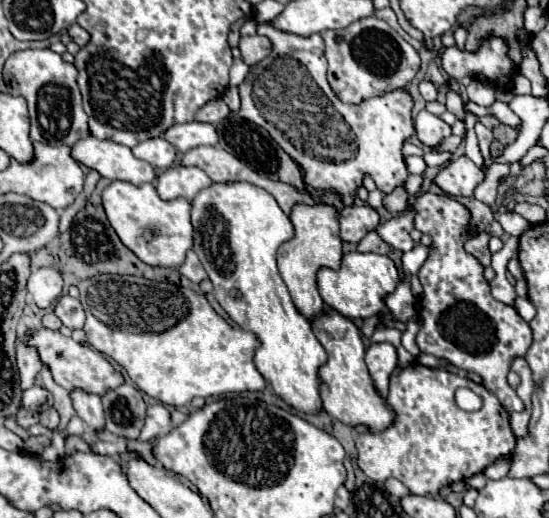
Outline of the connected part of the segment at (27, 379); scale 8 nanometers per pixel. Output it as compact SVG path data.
M19 332L19 346L17 346L17 366L21 372L21 390L29 390L35 386L39 372L41 372L41 360L37 356L37 352L29 346L23 344L25 334Z

